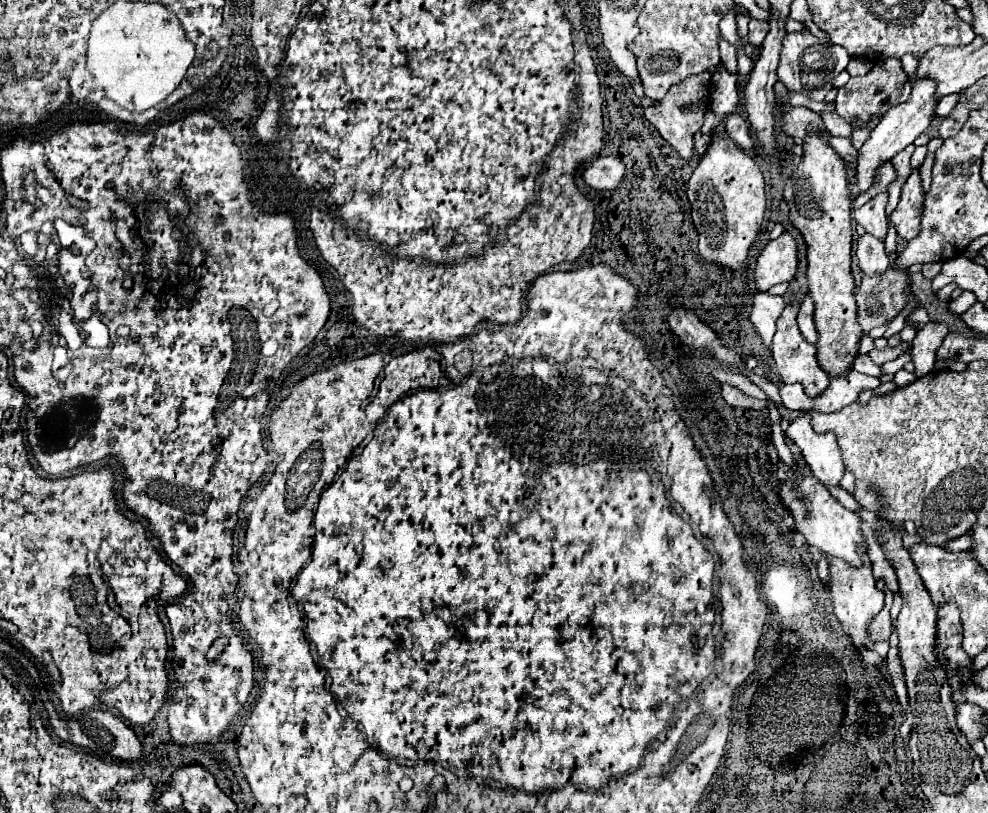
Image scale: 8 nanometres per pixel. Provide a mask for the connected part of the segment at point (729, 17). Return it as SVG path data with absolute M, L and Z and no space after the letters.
M730 8L724 16L724 20L720 20L720 34L730 42L736 44L740 40L740 36L736 34L736 10Z

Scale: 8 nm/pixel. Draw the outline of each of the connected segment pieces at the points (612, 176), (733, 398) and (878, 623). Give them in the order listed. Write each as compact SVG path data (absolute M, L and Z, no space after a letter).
M596 158L582 170L584 182L594 190L612 190L624 178L624 164L620 158Z
M722 384L722 398L726 400L728 406L732 408L752 408L752 410L764 410L766 408L766 402L762 400L756 400L756 398L750 398L746 394L742 394L738 388L730 386L730 384Z
M886 592L886 604L880 610L880 614L872 620L872 624L868 626L868 636L874 642L882 642L888 640L892 634L892 620L890 620L890 606L892 606L892 594Z

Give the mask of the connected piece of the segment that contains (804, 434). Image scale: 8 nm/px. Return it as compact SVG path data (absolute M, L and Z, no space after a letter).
M800 410L796 420L790 422L784 434L802 450L812 474L822 484L836 486L844 474L844 462L836 444L836 436L832 436L832 432L816 434L812 430L812 418L808 416L808 412L810 410Z

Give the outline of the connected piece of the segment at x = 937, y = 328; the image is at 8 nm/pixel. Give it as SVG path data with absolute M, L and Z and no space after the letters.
M934 320L928 322L920 334L916 334L914 348L912 348L912 362L914 362L916 378L934 370L936 348L942 344L946 334L948 334L948 326L942 322L934 322Z

